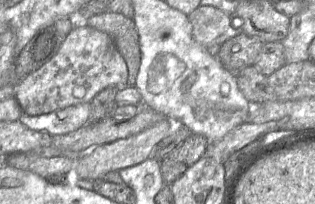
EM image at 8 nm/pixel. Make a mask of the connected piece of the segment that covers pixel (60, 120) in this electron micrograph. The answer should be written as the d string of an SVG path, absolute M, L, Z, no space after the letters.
M83 102L37 116L22 113L19 120L32 130L45 131L54 136L70 133L84 126L89 123L90 115L91 102Z

